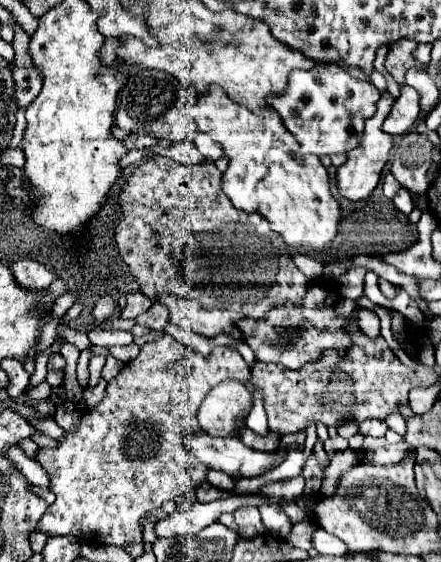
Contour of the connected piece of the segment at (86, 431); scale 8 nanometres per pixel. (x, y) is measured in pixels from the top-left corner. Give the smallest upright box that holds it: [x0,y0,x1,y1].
[38,334,250,546]

